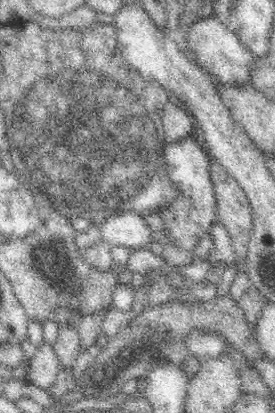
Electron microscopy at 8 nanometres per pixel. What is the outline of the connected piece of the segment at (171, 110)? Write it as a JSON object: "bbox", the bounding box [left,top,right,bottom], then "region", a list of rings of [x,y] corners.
{"bbox":[162,102,195,145],"region":[[[169,102],[165,108],[163,108],[162,124],[164,143],[166,145],[187,140],[187,138],[191,138],[193,132],[195,132],[193,120],[179,104],[175,106]]]}

